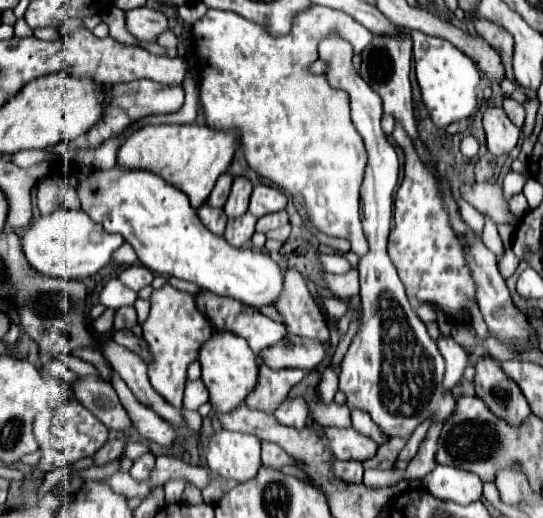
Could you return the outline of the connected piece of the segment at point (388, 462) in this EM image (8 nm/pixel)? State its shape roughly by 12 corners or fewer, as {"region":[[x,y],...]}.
{"region":[[390,438],[364,468],[390,470],[406,438]]}

